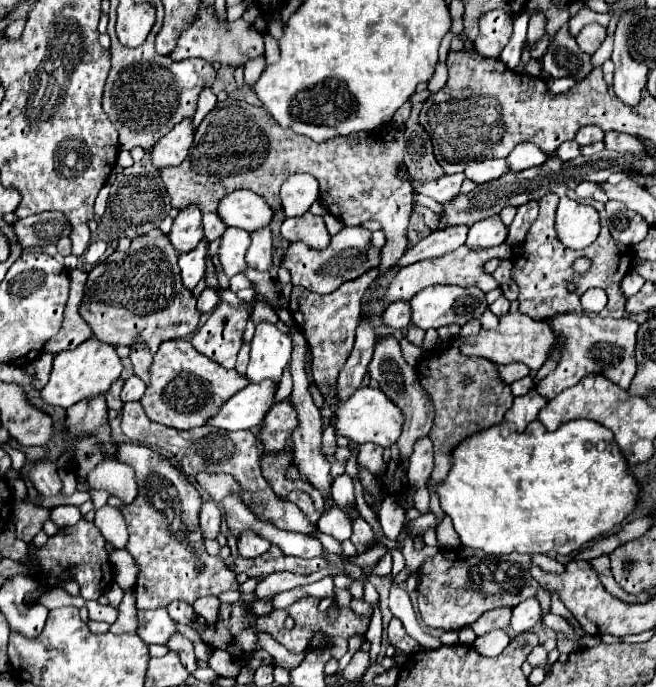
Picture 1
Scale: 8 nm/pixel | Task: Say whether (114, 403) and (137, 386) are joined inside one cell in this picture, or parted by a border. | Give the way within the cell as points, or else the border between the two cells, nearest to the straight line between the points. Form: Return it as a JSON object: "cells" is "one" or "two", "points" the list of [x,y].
{"cells":"two","points":[[123,403],[122,400],[120,400],[120,394],[122,388],[124,387],[125,381]]}

